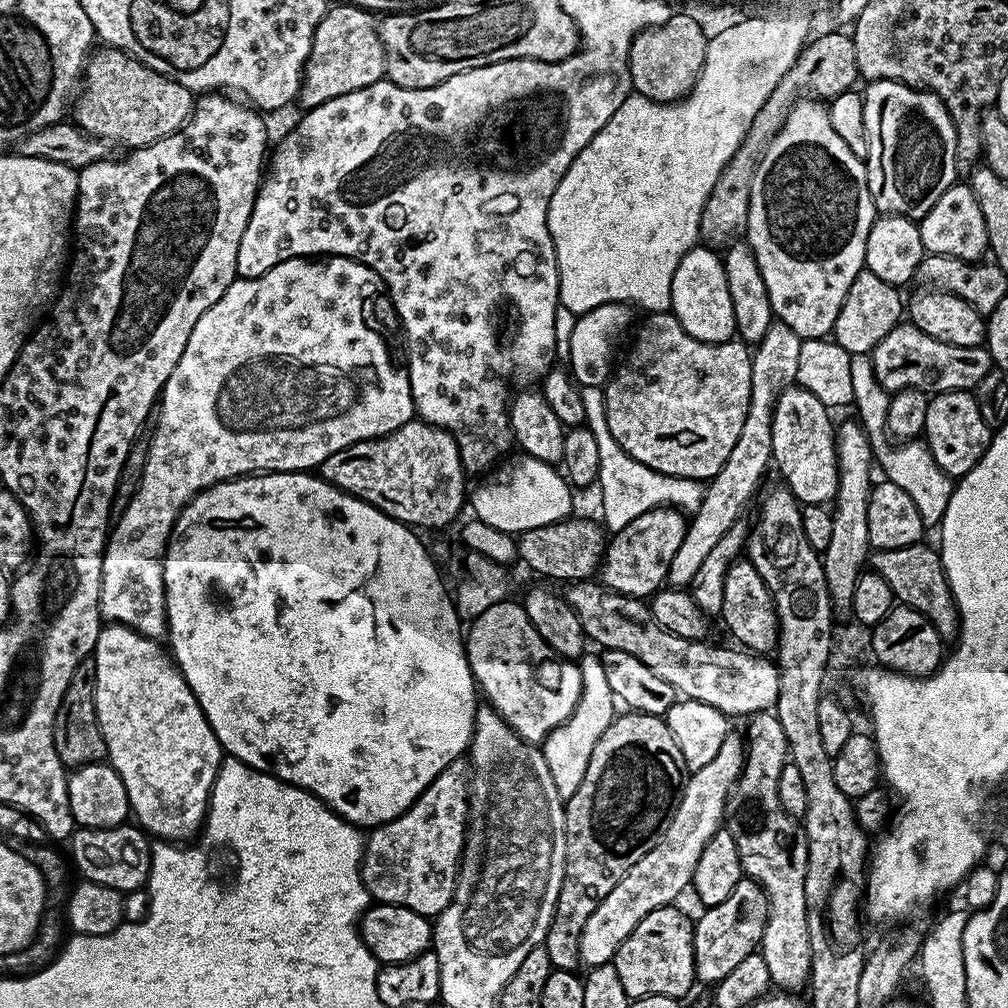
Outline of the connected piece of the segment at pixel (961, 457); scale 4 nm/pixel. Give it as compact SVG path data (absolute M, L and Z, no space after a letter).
M971 391L937 392L929 399L922 436L934 462L948 477L959 478L967 474L984 456L992 434L993 429L982 418L978 402Z

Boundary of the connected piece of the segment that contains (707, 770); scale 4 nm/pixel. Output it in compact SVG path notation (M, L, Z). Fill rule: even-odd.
M729 734L726 742L722 742L716 757L708 765L702 766L702 770L691 773L684 781L684 793L682 802L678 802L678 814L674 814L674 822L670 822L668 829L662 834L658 846L646 854L646 858L641 858L639 862L634 862L630 870L598 902L598 910L590 914L586 921L586 927L582 930L582 942L580 943L580 963L588 968L597 968L603 964L611 964L616 959L616 951L626 938L650 914L650 910L667 908L685 891L689 891L694 870L698 866L698 858L702 856L702 850L706 848L706 842L716 832L721 831L724 819L724 803L728 801L728 796L732 788L736 785L736 780L740 772L744 769L744 754L746 744L740 740L736 734Z

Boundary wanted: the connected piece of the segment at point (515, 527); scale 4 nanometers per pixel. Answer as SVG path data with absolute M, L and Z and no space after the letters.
M527 454L515 455L509 455L503 462L497 463L473 492L471 489L471 515L486 522L486 526L494 526L494 530L513 534L534 530L534 526L550 526L559 520L569 519L573 515L574 492L561 469Z

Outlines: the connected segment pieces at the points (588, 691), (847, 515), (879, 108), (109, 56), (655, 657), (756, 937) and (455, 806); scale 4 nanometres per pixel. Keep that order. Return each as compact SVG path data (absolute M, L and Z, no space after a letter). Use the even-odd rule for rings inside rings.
M585 654L580 657L578 663L582 674L582 694L578 698L578 706L574 706L566 722L559 724L542 741L546 766L550 766L550 778L554 778L554 787L566 802L575 794L578 786L582 786L586 778L586 766L590 766L590 754L594 754L594 746L598 746L598 738L602 738L602 734L618 715L618 701L610 690L606 669L602 667L599 655Z
M855 419L839 421L836 428L836 461L838 462L838 490L836 499L831 501L830 511L833 525L831 527L830 544L822 552L826 586L832 596L833 609L851 609L854 598L854 586L858 582L861 572L865 571L870 558L870 529L866 523L866 510L870 510L870 494L874 477L872 477L872 444L868 441L869 433Z
M873 80L863 89L862 114L866 118L866 142L868 143L868 185L877 213L889 216L908 216L920 221L923 216L946 194L949 186L957 183L956 131L946 106L933 92L923 88L911 88L908 84L893 80Z
M119 48L101 49L91 53L82 77L82 91L74 100L74 120L81 130L113 145L125 144L125 149L131 150L158 142L188 123L194 107L191 90L150 70Z
M572 582L567 588L566 599L579 614L584 635L591 643L593 640L601 644L599 647L604 650L634 654L634 658L646 662L658 678L670 682L683 699L706 702L706 706L722 710L729 718L746 718L769 711L775 705L780 693L780 669L767 655L736 646L719 648L704 640L682 638L662 627L652 617L652 609L643 599L612 592L599 582Z
M741 878L726 902L704 908L694 924L694 966L697 981L702 985L715 986L720 983L742 958L753 955L760 947L762 930L768 917L768 895L755 880Z
M463 759L454 761L398 818L367 833L364 857L360 863L360 877L369 897L378 904L406 906L418 914L435 918L454 898L456 880L460 876L460 859L464 856L464 841L470 831L468 806L470 803L470 768Z

